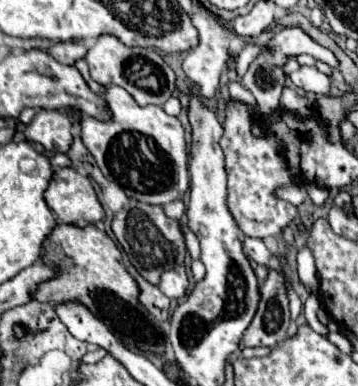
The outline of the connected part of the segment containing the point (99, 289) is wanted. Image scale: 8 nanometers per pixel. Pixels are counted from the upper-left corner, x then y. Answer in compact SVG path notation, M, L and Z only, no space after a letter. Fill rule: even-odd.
M65 222L57 224L43 242L41 262L45 266L53 266L55 276L41 282L31 292L33 300L51 304L81 300L97 316L101 316L101 320L105 320L105 324L109 324L109 328L113 328L113 332L117 332L117 336L121 336L121 340L125 340L129 348L145 352L163 350L163 334L159 326L153 326L151 316L137 302L137 282L125 270L121 262L121 252L117 250L115 242L97 226L89 224L85 228L79 228L75 224Z

